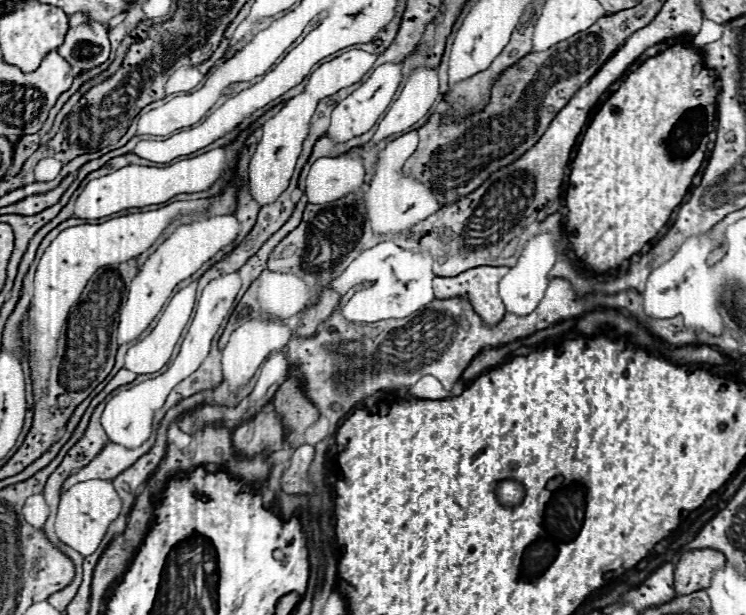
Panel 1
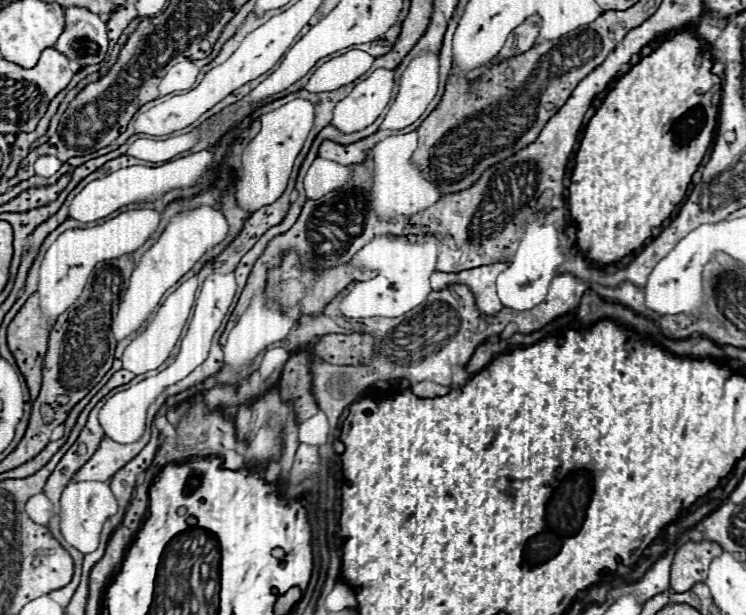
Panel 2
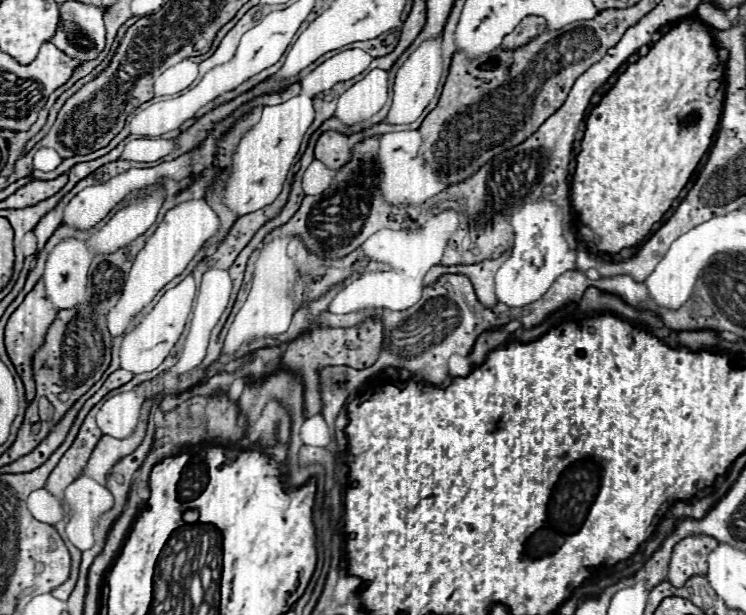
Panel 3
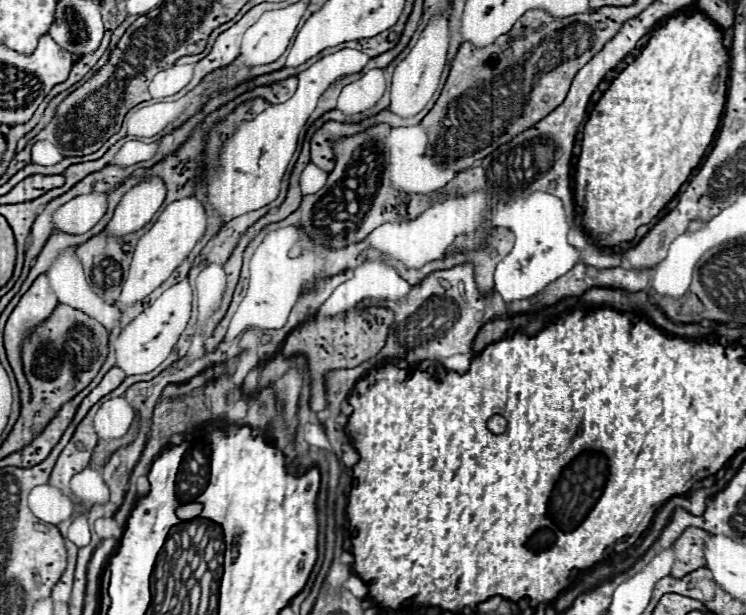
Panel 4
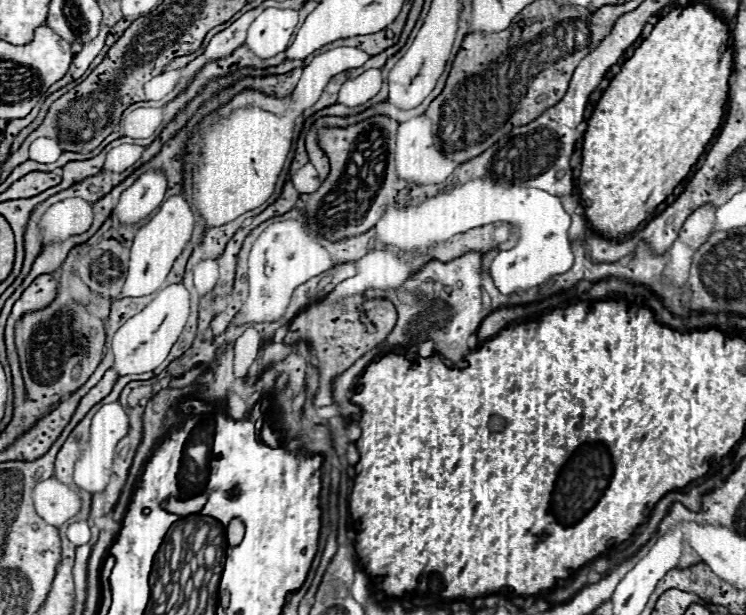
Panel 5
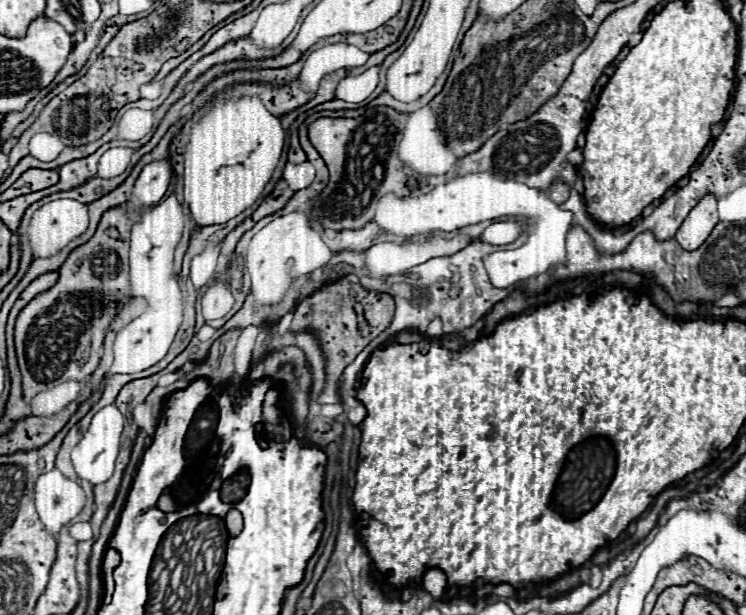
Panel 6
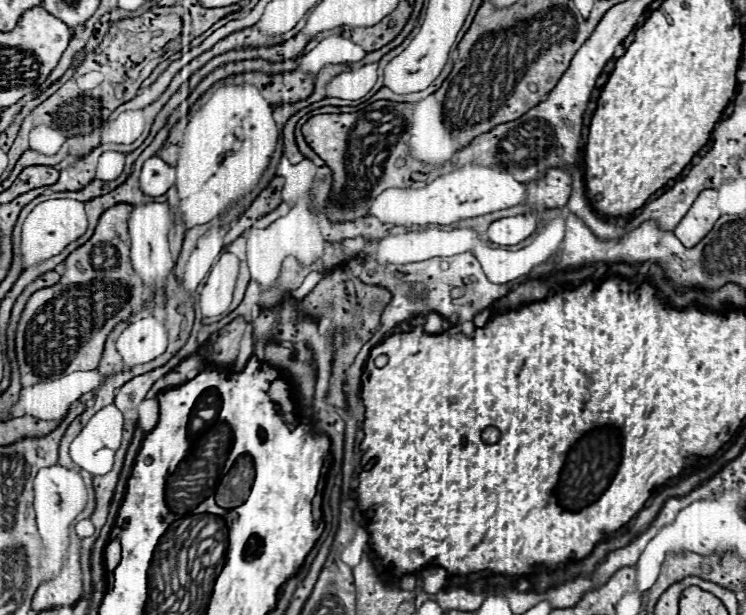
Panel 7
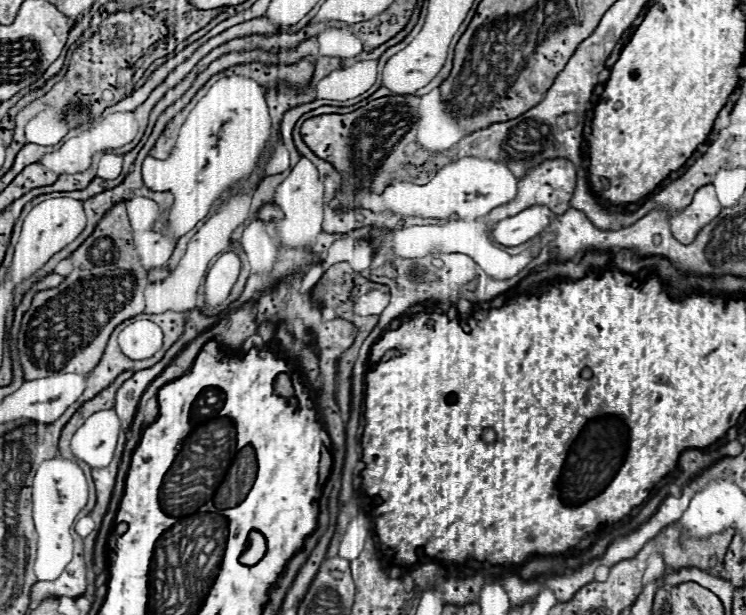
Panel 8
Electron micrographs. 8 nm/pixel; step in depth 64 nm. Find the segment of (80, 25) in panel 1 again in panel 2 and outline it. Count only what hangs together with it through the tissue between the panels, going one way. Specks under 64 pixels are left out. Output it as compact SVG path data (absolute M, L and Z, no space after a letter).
M68 8L66 28L56 42L56 50L78 62L82 68L100 64L108 52L106 22L86 8Z

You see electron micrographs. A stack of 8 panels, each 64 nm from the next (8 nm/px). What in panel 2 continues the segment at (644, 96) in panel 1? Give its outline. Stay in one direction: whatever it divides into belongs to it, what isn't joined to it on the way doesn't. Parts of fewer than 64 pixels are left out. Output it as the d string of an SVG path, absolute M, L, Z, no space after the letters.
M684 28L680 30L674 38L666 40L660 44L658 50L654 50L648 58L642 58L636 66L630 68L630 72L626 72L616 88L612 92L608 92L608 96L604 98L602 106L596 110L596 114L592 116L592 120L588 122L586 130L584 130L584 138L580 142L580 148L576 152L576 164L572 170L572 184L568 188L570 196L568 196L568 210L570 210L570 218L576 224L578 232L576 232L576 244L580 248L580 254L588 260L592 260L598 266L608 266L618 262L620 258L624 258L626 254L630 254L632 250L638 250L644 246L644 242L648 238L652 238L652 230L660 228L660 224L670 218L674 206L684 198L690 178L692 174L698 170L710 142L712 142L712 132L716 128L716 118L718 118L718 104L720 104L720 94L722 94L722 80L710 72L712 70L712 60L710 60L710 50L708 44L702 40L696 40L696 30L694 28Z

